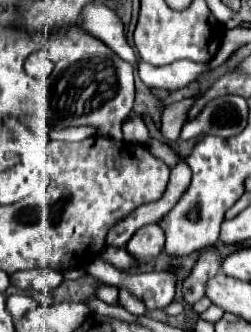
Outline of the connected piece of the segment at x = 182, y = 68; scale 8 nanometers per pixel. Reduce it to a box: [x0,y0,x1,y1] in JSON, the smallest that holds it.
[137,60,211,90]

